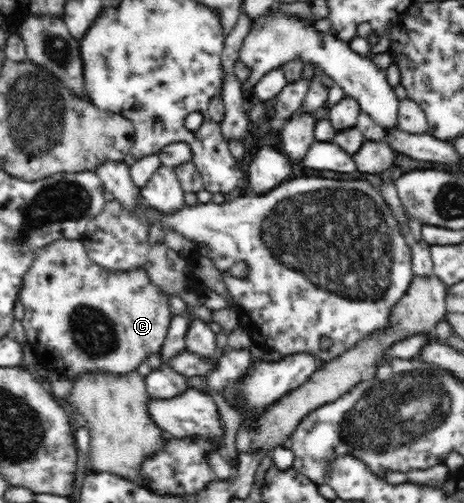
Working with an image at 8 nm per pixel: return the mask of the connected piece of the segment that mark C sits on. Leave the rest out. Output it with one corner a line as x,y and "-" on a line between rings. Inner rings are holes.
80,239
53,242
39,249
32,263
25,273
18,299
24,307
22,325
27,345
42,367
73,382
77,375
97,371
125,375
136,371
149,355
159,354
172,323
169,294
150,281
144,268
129,272
104,269
89,257

